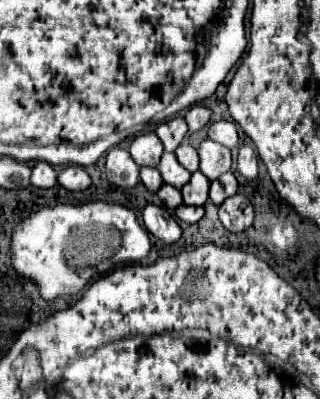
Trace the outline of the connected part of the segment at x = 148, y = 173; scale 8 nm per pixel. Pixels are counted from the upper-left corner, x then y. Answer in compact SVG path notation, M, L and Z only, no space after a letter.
M142 167L140 169L140 179L146 185L146 189L152 191L152 193L156 193L160 189L160 185L164 183L162 177L160 177L160 171L158 169L152 169L152 167Z

